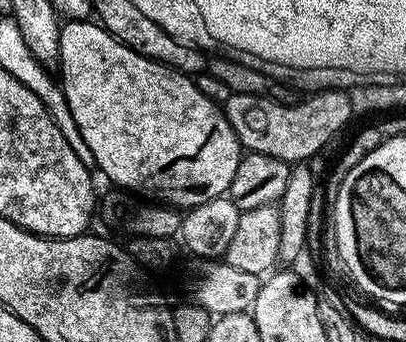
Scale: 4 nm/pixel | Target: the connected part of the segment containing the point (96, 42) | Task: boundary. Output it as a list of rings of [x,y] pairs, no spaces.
[[[70,20],[61,27],[59,32],[59,60],[61,62],[61,90],[64,97],[66,97],[68,108],[71,109],[72,120],[74,121],[73,129],[82,137],[83,144],[90,149],[95,164],[118,185],[115,187],[125,188],[130,192],[141,192],[143,195],[155,194],[158,197],[155,199],[161,200],[170,208],[199,206],[213,198],[221,198],[229,191],[232,176],[236,176],[236,168],[240,157],[238,138],[232,132],[232,128],[228,124],[225,113],[220,109],[219,103],[213,102],[204,96],[193,77],[181,74],[179,70],[172,70],[168,66],[161,66],[160,63],[151,58],[140,56],[132,48],[116,41],[101,24],[94,20]]]

